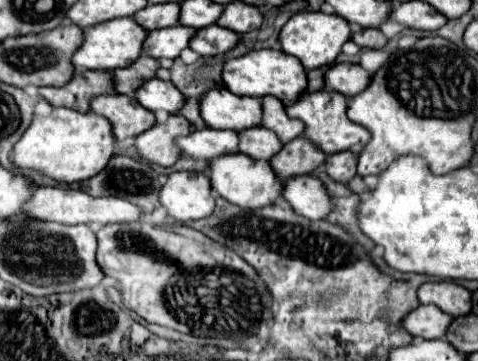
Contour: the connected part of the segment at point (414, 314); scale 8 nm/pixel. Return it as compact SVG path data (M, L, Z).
M418 306L402 318L402 328L414 338L442 338L450 316L446 316L438 306Z

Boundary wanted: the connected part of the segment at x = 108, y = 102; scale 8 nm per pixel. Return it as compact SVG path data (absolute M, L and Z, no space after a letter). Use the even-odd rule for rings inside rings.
M100 94L90 100L90 112L96 112L110 120L116 140L142 134L156 118L150 110L142 108L134 98L124 94Z

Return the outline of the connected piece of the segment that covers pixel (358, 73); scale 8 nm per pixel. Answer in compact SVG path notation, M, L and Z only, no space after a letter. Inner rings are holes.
M334 64L324 74L324 88L342 92L346 98L350 98L366 88L366 80L370 80L370 74L358 64Z

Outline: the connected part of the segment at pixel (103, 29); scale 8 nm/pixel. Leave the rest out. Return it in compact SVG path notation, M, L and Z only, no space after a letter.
M114 18L108 22L94 24L90 28L84 28L84 42L72 56L72 66L76 70L108 70L122 68L126 64L132 64L142 54L142 40L146 38L146 30L138 26L132 18Z

